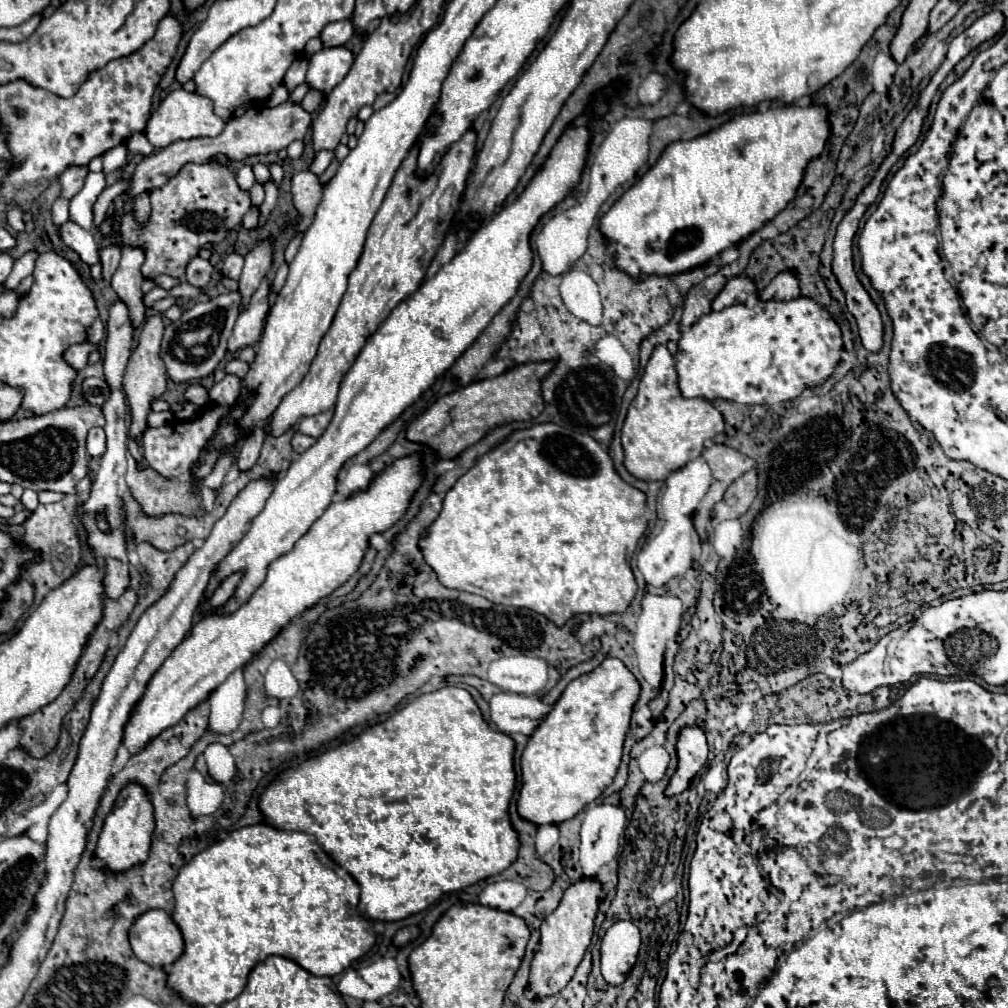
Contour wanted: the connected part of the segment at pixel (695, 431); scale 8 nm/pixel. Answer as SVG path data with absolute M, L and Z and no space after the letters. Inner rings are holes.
M656 346L640 380L638 396L628 408L622 428L626 468L640 480L664 480L670 472L696 460L704 442L724 432L724 416L706 398L684 398L678 388L678 372L666 346Z

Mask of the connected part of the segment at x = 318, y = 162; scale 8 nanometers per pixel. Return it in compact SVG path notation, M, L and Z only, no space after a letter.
M322 150L322 152L318 152L318 154L314 156L314 162L312 162L310 170L312 170L314 174L322 174L332 160L334 160L334 152L332 152L332 150Z

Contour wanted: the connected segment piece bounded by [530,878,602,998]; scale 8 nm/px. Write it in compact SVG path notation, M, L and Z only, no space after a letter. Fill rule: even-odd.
M582 878L574 882L560 902L560 906L546 916L540 926L540 948L532 960L530 968L530 988L538 998L560 992L574 976L578 964L582 962L594 934L594 918L600 908L600 892L602 884L596 878Z

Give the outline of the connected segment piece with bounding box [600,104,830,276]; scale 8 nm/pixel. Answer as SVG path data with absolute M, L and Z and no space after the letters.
M780 104L780 106L768 108L766 112L750 112L750 114L734 116L732 120L724 122L722 126L710 130L708 134L702 134L702 136L698 136L694 140L670 144L662 152L662 156L658 158L658 162L630 190L624 192L620 196L620 200L616 200L616 204L600 220L602 234L610 242L614 242L614 260L616 260L618 268L626 268L626 272L630 272L630 276L648 276L648 274L662 276L662 274L670 274L670 272L684 272L686 268L696 268L696 266L706 264L716 254L720 254L726 248L730 248L732 244L742 242L744 238L748 238L750 234L760 230L766 222L770 222L778 212L782 212L782 208L786 208L786 204L796 196L796 190L798 190L798 186L802 182L806 166L810 164L810 160L816 160L824 152L828 138L830 138L830 120L828 120L828 108L824 104L808 104L808 106Z

